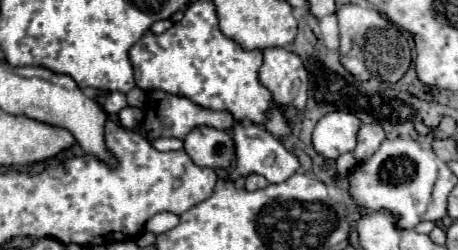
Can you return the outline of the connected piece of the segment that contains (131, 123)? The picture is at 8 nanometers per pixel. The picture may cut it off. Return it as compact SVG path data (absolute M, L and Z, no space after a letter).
M124 107L118 113L120 125L126 127L126 129L138 129L138 125L142 123L142 117L144 117L144 111L138 109L138 107Z

